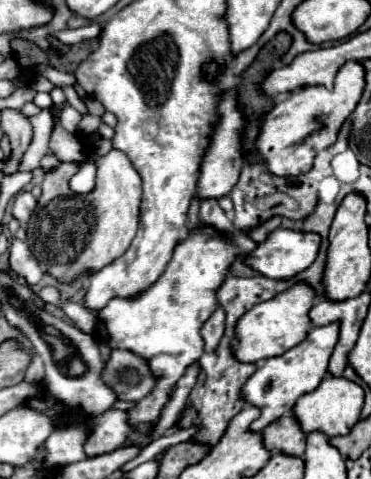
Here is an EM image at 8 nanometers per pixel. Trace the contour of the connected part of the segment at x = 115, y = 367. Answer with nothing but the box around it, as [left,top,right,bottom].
[103,351,153,401]

